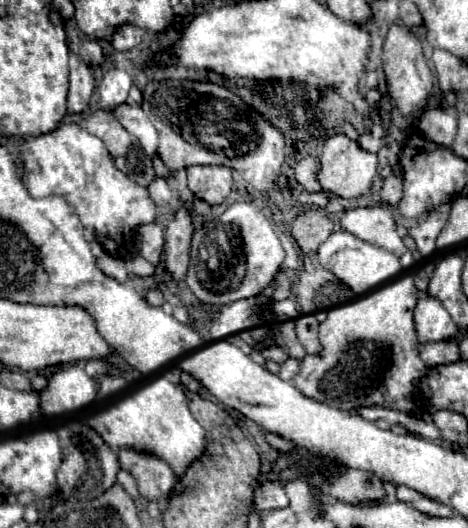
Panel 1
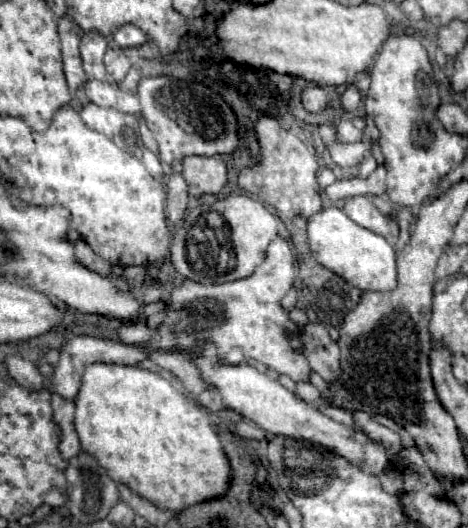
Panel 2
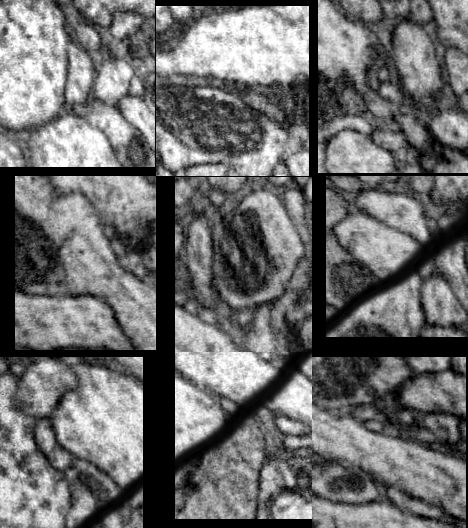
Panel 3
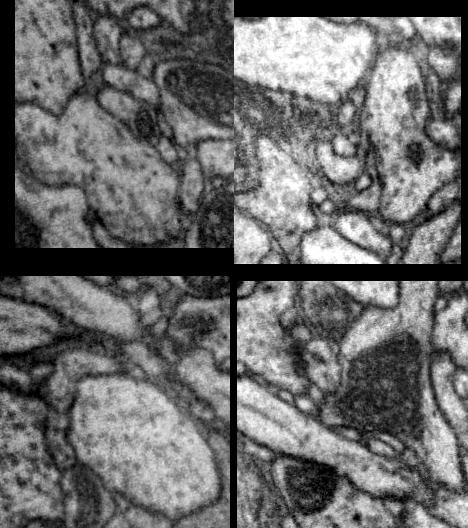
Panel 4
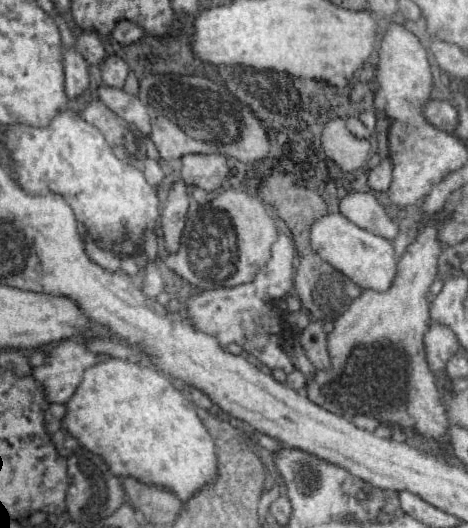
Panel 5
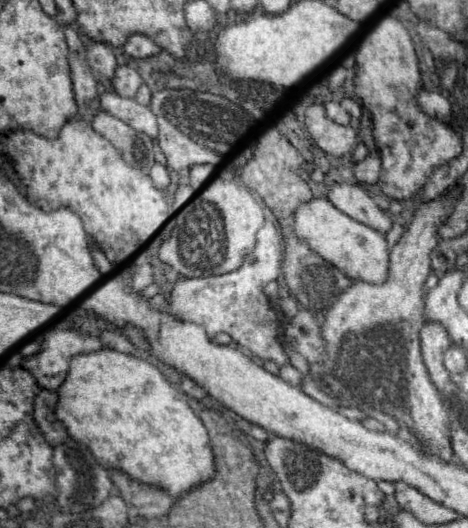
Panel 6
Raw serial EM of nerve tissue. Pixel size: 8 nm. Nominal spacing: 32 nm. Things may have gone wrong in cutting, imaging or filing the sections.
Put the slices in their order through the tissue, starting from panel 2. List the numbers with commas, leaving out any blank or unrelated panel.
2, 4, 6, 5, 1, 3

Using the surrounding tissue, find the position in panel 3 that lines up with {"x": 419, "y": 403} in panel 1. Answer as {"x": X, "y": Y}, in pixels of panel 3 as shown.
{"x": 410, "y": 407}

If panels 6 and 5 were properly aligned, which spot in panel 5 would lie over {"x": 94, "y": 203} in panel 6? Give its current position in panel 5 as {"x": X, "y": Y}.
{"x": 85, "y": 193}

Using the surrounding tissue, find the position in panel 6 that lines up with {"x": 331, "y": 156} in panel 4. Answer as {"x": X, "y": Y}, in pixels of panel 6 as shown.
{"x": 321, "y": 124}

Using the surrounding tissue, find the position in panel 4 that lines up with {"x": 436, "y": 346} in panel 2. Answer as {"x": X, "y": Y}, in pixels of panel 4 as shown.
{"x": 438, "y": 362}

